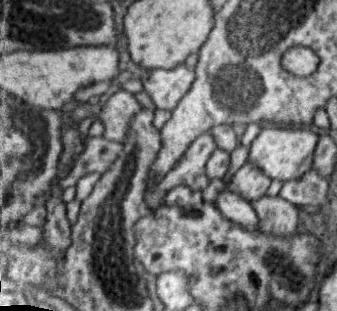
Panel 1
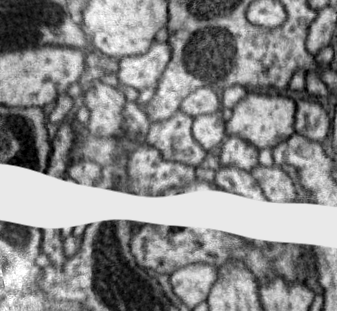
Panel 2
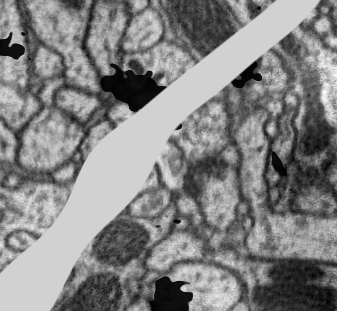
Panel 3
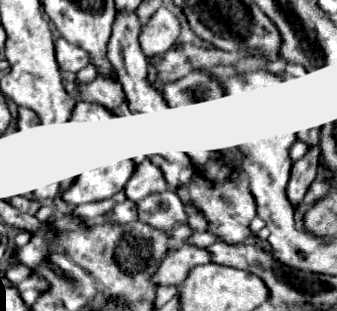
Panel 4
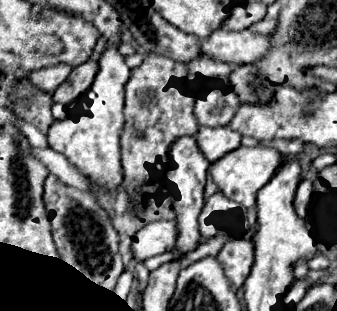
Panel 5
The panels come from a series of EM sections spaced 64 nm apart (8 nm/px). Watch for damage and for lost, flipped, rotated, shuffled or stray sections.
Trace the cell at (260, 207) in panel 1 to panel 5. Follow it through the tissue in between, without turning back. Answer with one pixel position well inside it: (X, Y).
(237, 257)

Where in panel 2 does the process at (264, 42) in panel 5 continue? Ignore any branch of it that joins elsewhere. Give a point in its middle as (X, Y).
(141, 71)

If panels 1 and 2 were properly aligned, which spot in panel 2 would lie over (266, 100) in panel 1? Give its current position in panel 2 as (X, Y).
(240, 61)

